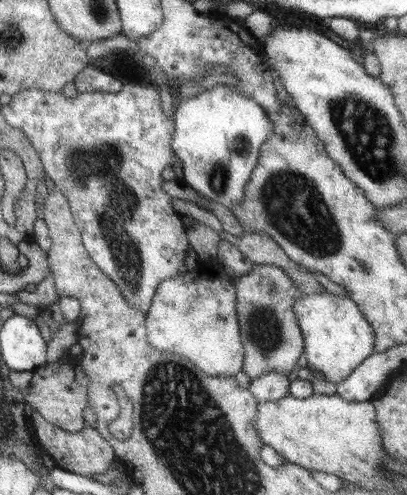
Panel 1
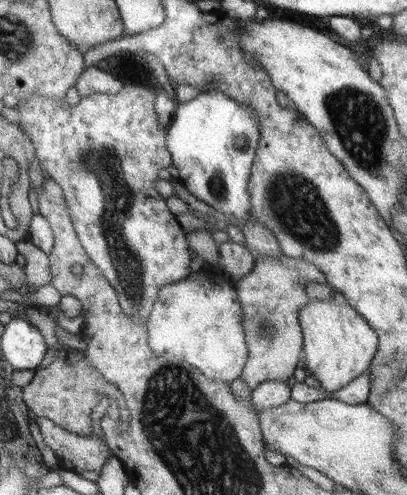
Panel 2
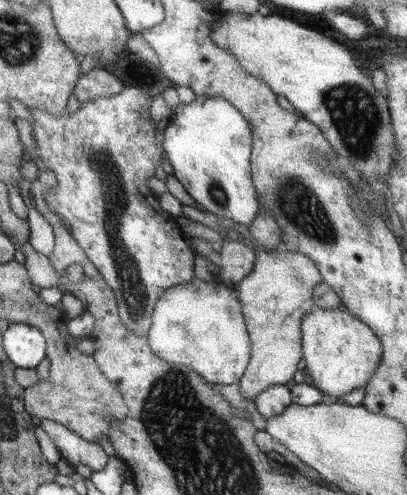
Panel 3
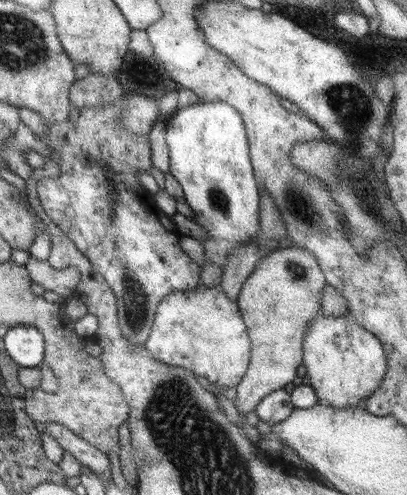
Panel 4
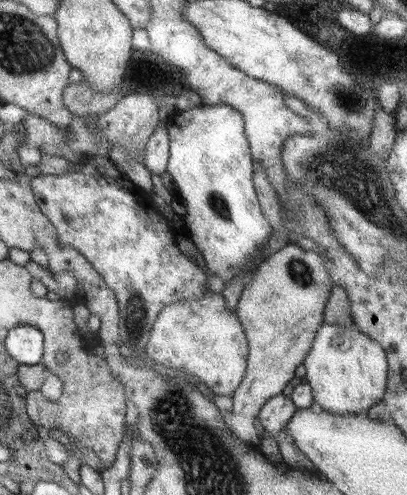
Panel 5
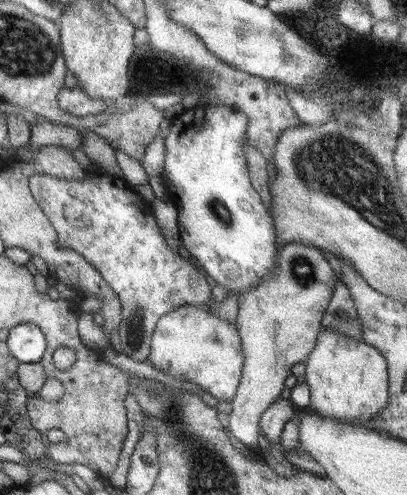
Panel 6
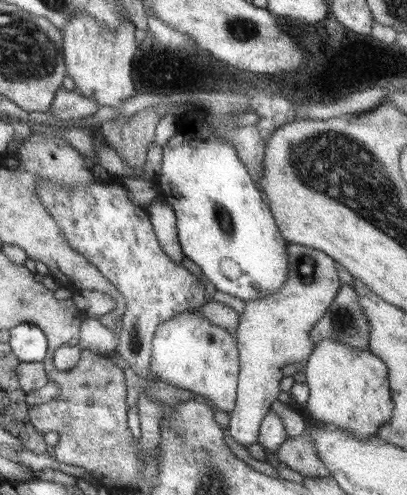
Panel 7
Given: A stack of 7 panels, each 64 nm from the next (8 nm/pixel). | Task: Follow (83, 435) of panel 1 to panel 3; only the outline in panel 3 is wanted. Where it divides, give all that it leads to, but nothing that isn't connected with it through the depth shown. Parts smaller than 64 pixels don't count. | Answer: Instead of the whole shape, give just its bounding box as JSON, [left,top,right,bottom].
[37,420,109,472]

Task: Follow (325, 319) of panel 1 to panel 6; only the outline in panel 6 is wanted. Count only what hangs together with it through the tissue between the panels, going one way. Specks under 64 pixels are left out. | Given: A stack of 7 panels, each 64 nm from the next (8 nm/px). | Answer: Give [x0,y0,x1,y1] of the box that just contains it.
[303,328,387,422]

